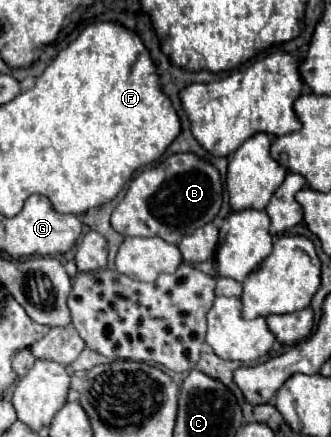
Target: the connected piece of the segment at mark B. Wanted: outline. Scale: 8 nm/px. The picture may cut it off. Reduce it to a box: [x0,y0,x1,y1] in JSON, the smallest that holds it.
[111,153,223,245]

